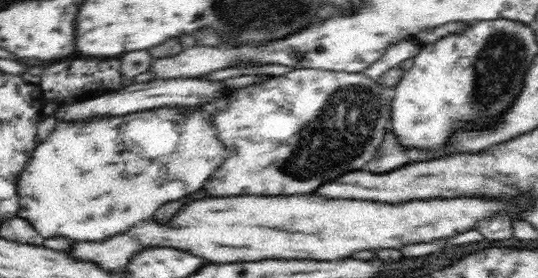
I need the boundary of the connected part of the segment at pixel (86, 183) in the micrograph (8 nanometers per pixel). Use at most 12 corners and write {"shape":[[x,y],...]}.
{"shape":[[196,107],[58,121],[19,174],[44,238],[102,242],[224,164]]}

